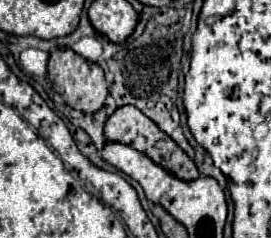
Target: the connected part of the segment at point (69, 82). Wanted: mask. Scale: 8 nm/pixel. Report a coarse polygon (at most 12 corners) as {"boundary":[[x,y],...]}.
{"boundary":[[69,48],[49,54],[49,80],[65,104],[97,112],[103,70]]}

